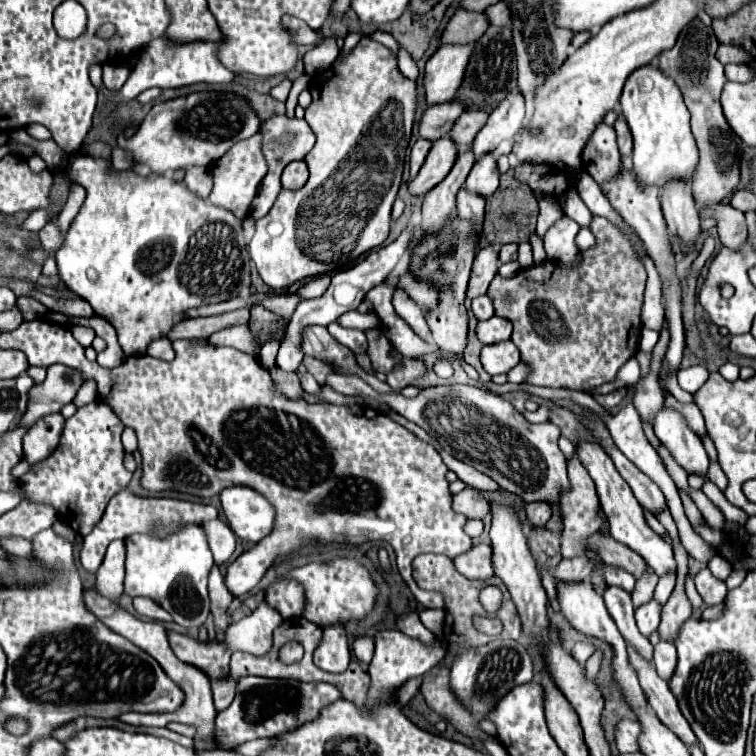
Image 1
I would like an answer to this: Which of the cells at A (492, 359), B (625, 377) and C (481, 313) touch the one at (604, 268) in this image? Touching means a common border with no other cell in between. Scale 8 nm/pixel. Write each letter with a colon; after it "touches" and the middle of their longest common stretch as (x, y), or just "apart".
A: touches (517, 349)
B: touches (622, 365)
C: touches (491, 303)

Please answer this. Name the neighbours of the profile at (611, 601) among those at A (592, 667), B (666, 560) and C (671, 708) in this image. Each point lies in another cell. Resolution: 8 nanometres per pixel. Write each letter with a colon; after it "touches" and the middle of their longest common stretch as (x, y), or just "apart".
A: apart
B: apart
C: touches (639, 652)

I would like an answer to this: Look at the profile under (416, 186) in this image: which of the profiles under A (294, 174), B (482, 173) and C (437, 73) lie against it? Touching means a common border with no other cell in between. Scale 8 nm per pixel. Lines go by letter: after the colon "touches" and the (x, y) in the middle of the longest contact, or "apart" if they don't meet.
A: apart
B: apart
C: apart

